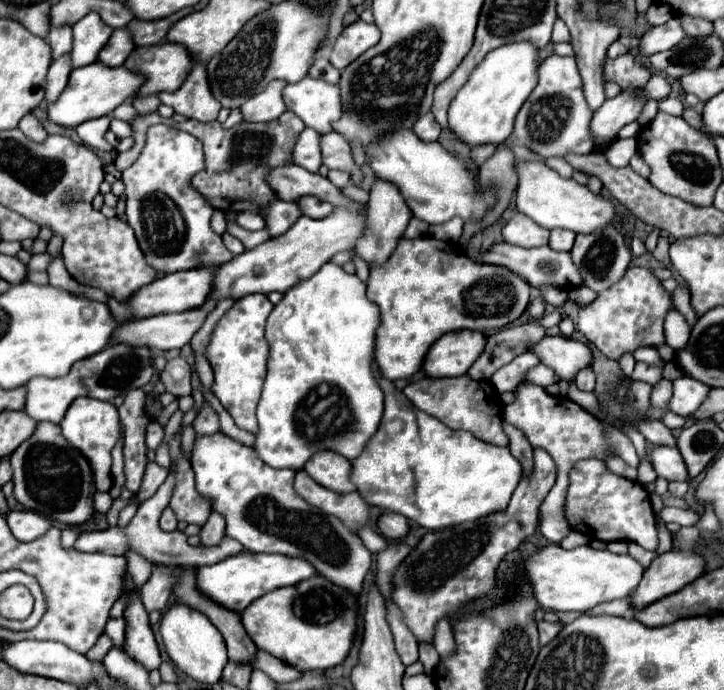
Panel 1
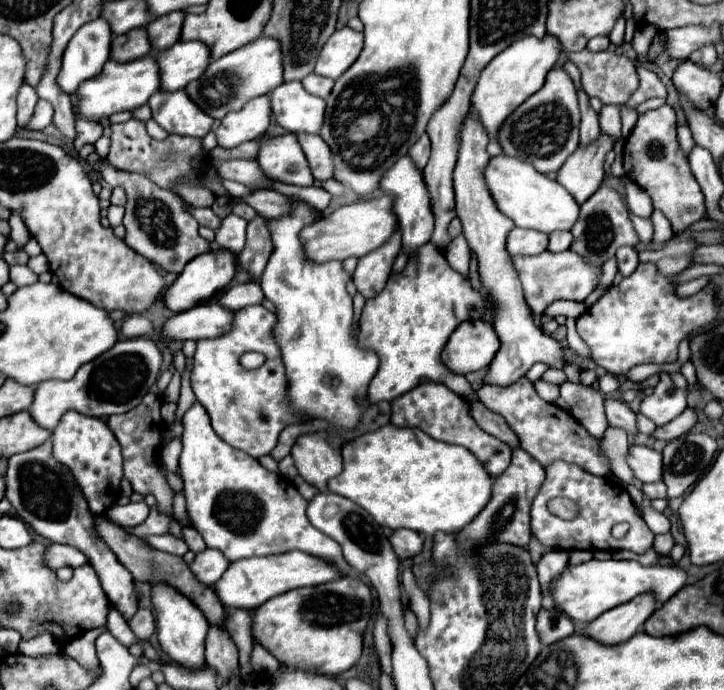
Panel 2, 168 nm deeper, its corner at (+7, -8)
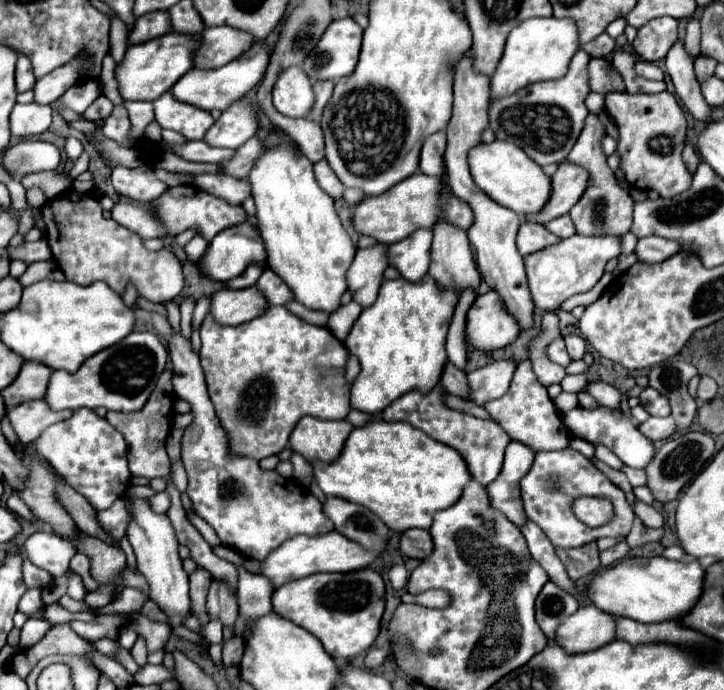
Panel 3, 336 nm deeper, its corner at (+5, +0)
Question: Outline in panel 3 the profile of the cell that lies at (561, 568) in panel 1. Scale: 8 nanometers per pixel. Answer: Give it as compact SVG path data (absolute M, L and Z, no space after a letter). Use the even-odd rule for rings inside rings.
M662 556L630 558L598 574L588 590L590 602L614 616L626 616L638 622L668 622L684 618L702 594L704 568L698 560L674 562Z

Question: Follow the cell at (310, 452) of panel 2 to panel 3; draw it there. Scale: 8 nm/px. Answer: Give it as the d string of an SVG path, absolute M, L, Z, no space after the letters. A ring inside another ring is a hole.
M302 416L290 436L290 448L300 452L306 460L334 462L342 446L352 432L348 420L320 420L314 416Z

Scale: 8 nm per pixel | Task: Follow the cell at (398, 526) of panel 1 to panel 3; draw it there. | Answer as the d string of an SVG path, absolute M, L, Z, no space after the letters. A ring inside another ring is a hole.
M410 528L400 534L400 550L408 558L426 560L434 552L434 542L428 530Z

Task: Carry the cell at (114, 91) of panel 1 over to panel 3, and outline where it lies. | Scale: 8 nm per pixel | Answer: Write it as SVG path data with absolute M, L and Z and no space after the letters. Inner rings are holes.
M168 32L144 44L130 46L126 50L124 62L116 68L116 78L120 86L120 96L124 100L156 100L168 92L188 70L194 68L194 54L200 48L198 34L178 34Z

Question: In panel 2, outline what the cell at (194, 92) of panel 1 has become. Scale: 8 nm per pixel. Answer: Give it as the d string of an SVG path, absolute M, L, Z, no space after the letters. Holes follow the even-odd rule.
M186 90L156 92L150 96L148 104L152 108L152 118L170 134L204 138L214 122L214 118L204 114L190 100Z

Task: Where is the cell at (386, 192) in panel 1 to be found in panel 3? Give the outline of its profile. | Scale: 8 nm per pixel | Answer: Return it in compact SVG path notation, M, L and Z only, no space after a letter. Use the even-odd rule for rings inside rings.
M376 244L366 250L358 250L352 266L346 272L346 282L348 290L352 292L352 298L362 306L368 308L374 304L380 284L382 284L382 274L386 270L386 246Z

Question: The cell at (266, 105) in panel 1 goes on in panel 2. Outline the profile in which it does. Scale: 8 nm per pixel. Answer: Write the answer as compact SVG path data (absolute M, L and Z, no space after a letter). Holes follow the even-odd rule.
M258 96L252 98L242 110L228 112L228 116L222 118L222 124L216 130L218 146L234 148L236 144L260 138L266 128L270 126L270 98Z

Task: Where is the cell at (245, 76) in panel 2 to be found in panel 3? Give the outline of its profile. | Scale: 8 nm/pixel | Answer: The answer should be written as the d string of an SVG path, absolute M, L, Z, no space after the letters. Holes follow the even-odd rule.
M258 42L254 44L254 48L250 52L246 52L244 56L240 56L238 60L232 60L230 64L216 68L216 70L200 70L200 68L192 68L190 72L186 72L174 86L172 86L172 96L178 102L184 104L192 104L196 108L202 110L224 110L230 106L230 102L240 100L248 90L252 90L254 86L258 86L258 82L262 80L264 72L268 68L268 48Z

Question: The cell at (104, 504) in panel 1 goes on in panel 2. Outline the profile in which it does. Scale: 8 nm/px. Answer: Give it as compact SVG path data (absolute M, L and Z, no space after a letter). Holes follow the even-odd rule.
M164 534L164 536L148 536L146 542L158 550L164 550L164 552L170 552L170 554L178 554L178 556L184 556L188 552L188 546L182 538L176 538L172 534Z

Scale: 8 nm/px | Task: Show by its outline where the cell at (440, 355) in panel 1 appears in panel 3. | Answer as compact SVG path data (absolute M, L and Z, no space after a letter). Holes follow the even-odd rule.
M490 290L474 300L466 316L466 334L476 350L498 350L520 334L518 320L504 308L498 292Z

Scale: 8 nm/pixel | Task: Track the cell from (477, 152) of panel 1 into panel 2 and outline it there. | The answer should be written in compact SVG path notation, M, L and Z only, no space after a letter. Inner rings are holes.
M468 114L466 122L462 124L462 134L460 134L458 164L454 168L454 192L456 192L456 214L462 220L464 236L472 252L476 252L478 256L480 280L488 288L492 296L492 306L496 308L494 330L500 338L500 350L496 352L492 364L488 366L488 376L484 382L496 384L496 386L508 386L508 384L514 384L518 378L522 378L528 372L528 368L536 362L544 362L550 368L564 370L568 360L564 356L560 342L556 342L550 334L534 326L532 312L526 306L526 300L522 296L520 280L516 276L516 270L512 268L510 254L506 252L506 236L514 228L514 222L498 210L484 180L484 170L490 160L486 152L486 144L488 144L488 134L480 126L480 122L472 114Z

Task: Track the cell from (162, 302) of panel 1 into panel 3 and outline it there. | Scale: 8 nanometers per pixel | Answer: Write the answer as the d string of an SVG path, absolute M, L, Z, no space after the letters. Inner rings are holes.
M242 222L236 224L232 228L222 230L210 244L206 254L202 256L202 260L198 262L204 268L204 274L210 280L218 280L218 282L228 282L230 278L240 276L250 264L262 264L262 268L266 268L266 246L264 240L260 236L260 232L250 224L250 222Z

